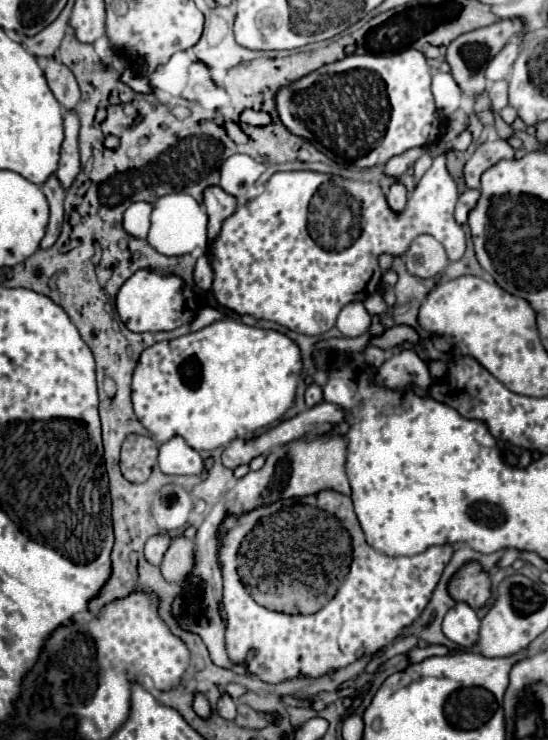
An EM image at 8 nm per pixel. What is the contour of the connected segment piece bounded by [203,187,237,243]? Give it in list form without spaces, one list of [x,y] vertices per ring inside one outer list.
[[[209,187],[209,189],[205,189],[203,205],[209,215],[209,243],[213,243],[221,231],[223,221],[235,213],[237,199],[229,193],[225,193],[221,187]]]

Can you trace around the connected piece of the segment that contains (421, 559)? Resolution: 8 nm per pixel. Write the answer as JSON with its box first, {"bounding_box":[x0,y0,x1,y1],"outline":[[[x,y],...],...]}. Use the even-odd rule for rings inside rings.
{"bounding_box":[219,489,453,683],"outline":[[[325,489],[319,491],[317,495],[307,495],[301,497],[301,503],[293,497],[293,499],[279,499],[253,511],[247,511],[243,515],[227,515],[223,519],[223,523],[219,525],[219,565],[221,565],[221,575],[223,575],[223,609],[227,613],[227,629],[225,629],[225,643],[227,643],[227,653],[229,659],[245,665],[249,673],[257,675],[261,681],[265,683],[283,683],[287,679],[305,675],[305,677],[323,677],[331,671],[343,669],[351,663],[355,663],[361,657],[369,657],[375,655],[377,651],[385,649],[387,645],[391,645],[405,627],[413,625],[419,615],[423,613],[423,609],[427,607],[431,593],[445,569],[445,565],[449,563],[451,555],[453,555],[453,547],[451,545],[437,545],[437,547],[429,547],[427,551],[413,555],[413,557],[389,557],[383,555],[379,551],[375,551],[371,545],[367,545],[365,535],[361,531],[361,525],[357,521],[357,515],[353,511],[353,503],[349,503],[349,535],[351,535],[351,543],[353,548],[353,561],[351,561],[351,569],[349,575],[345,577],[341,591],[337,591],[337,595],[317,613],[313,615],[277,615],[275,611],[265,611],[261,607],[257,607],[257,603],[251,599],[251,595],[245,591],[243,583],[241,583],[239,574],[237,573],[237,549],[241,545],[241,539],[255,527],[261,517],[265,519],[297,519],[297,523],[305,523],[305,519],[317,519],[317,527],[333,527],[333,523],[337,523],[337,527],[343,527],[343,523],[335,517],[337,515],[337,507],[341,507],[341,503],[345,503],[345,495]],[[249,653],[255,653],[253,657],[249,657]]]}

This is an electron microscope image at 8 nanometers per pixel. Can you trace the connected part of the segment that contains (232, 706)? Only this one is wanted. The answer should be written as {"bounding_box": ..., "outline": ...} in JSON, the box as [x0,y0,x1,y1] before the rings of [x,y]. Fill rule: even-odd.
{"bounding_box":[217,693,237,719],"outline":[[[223,693],[217,701],[217,713],[223,717],[223,719],[235,719],[237,717],[237,703],[231,699],[231,695]]]}

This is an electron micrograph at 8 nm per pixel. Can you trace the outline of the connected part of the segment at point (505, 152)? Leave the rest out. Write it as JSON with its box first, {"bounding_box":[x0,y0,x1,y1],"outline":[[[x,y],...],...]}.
{"bounding_box":[465,139,515,189],"outline":[[[495,139],[495,141],[485,141],[477,145],[475,153],[471,159],[465,163],[465,183],[471,189],[479,187],[479,177],[485,169],[495,165],[501,159],[513,159],[515,149],[505,141],[505,139]]]}

